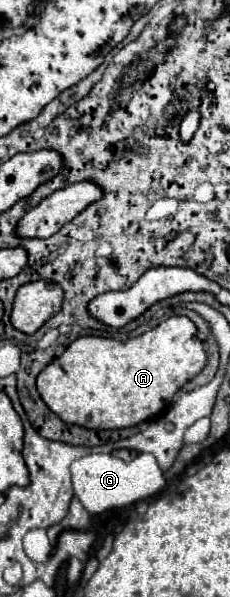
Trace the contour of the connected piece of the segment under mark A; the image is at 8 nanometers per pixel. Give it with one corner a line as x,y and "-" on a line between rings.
171,316
139,338
119,342
101,336
81,336
67,346
67,350
47,364
37,376
37,390
53,414
67,424
77,424
91,430
113,430
137,426
145,420
157,418
175,392
191,378
195,378
207,364
203,344
197,340
197,328
187,316

